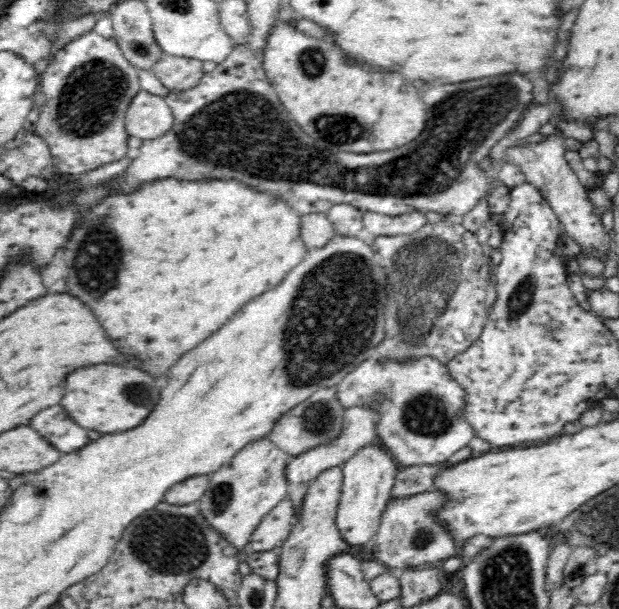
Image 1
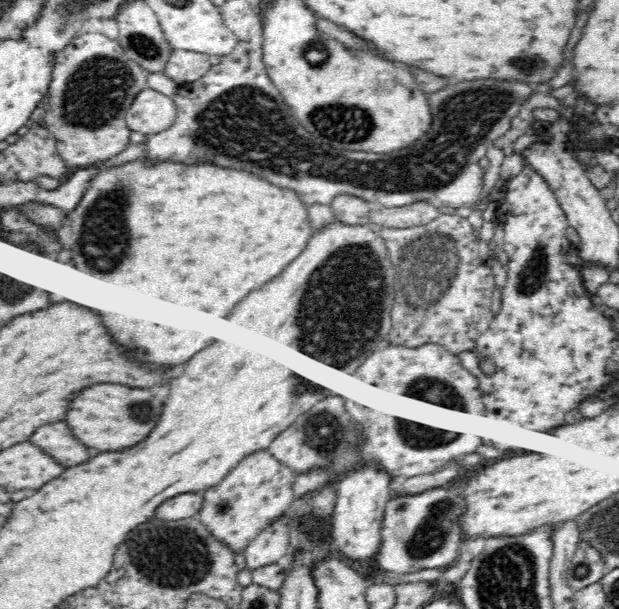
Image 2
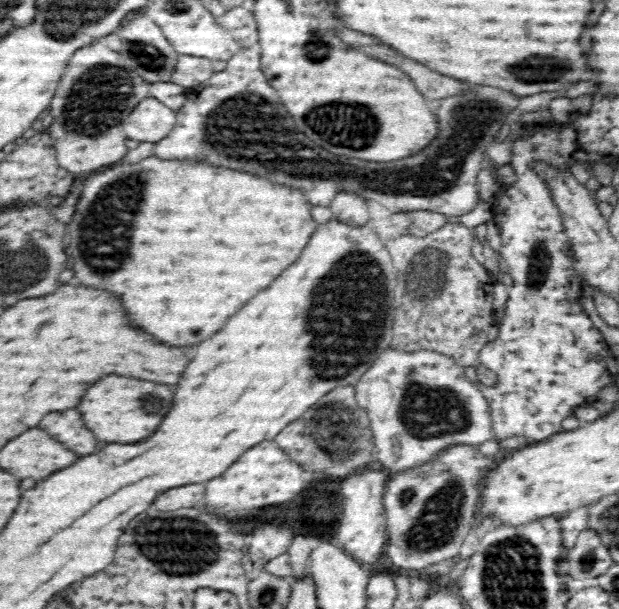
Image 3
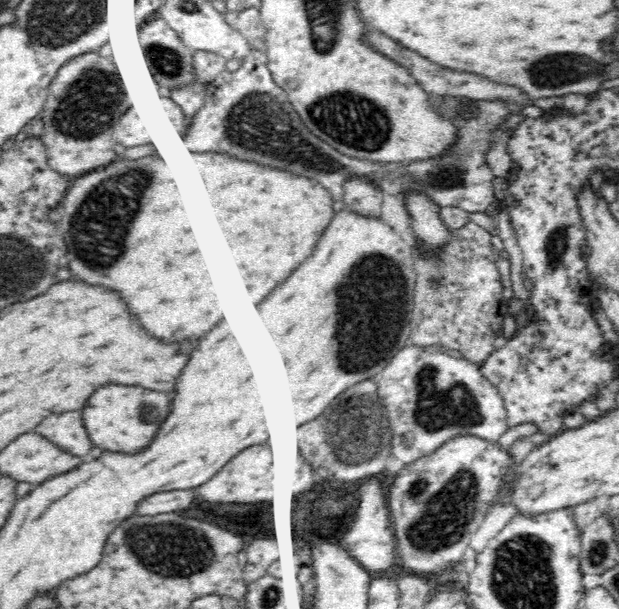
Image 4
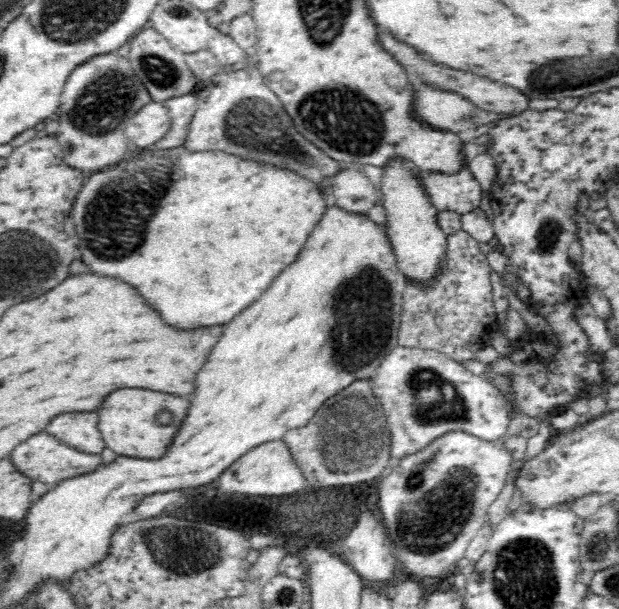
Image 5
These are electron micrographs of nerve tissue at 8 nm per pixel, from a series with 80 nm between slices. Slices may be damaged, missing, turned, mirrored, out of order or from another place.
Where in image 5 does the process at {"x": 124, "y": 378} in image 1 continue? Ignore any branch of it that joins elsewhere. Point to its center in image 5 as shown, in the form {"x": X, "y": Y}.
{"x": 132, "y": 423}

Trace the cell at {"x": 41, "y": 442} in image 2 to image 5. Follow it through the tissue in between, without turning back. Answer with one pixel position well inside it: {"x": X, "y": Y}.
{"x": 79, "y": 430}

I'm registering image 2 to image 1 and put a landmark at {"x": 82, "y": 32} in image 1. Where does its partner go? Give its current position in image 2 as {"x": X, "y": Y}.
{"x": 84, "y": 26}

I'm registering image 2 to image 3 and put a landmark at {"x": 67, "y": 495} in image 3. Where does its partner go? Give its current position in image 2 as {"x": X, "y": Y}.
{"x": 63, "y": 508}

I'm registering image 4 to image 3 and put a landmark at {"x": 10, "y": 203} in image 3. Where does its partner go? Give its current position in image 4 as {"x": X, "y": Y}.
{"x": 0, "y": 206}

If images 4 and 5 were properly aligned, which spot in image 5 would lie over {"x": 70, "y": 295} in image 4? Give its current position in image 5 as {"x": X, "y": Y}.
{"x": 77, "y": 293}

